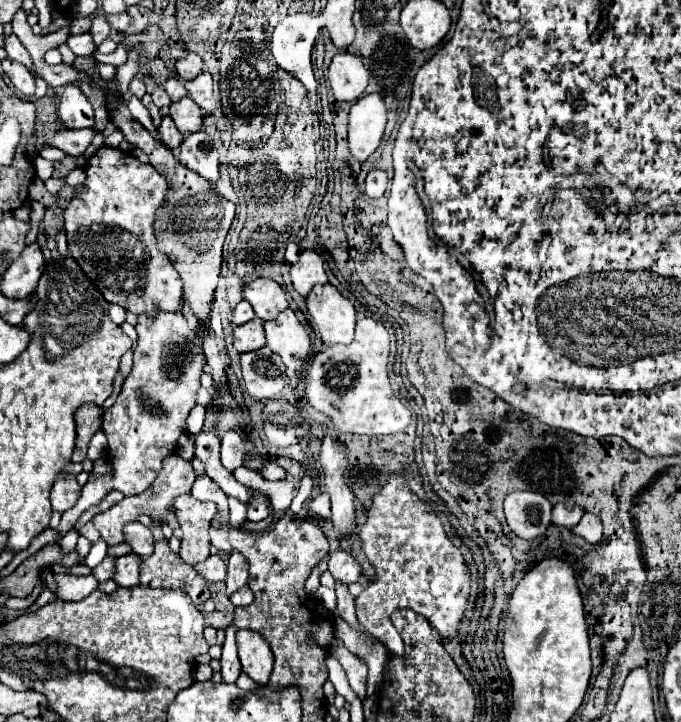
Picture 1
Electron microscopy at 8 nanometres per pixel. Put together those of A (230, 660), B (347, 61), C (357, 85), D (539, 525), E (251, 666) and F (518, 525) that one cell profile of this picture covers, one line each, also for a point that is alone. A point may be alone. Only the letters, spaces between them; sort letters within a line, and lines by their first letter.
A
B C
D F
E

